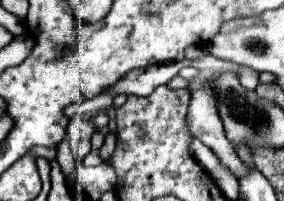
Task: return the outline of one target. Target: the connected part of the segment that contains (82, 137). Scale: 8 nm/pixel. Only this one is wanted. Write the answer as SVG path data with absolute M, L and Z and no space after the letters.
M77 114L71 118L71 122L67 126L67 140L71 142L77 164L81 164L85 160L85 156L91 152L91 134L93 132L95 132L95 128L89 122L85 122L83 114Z

